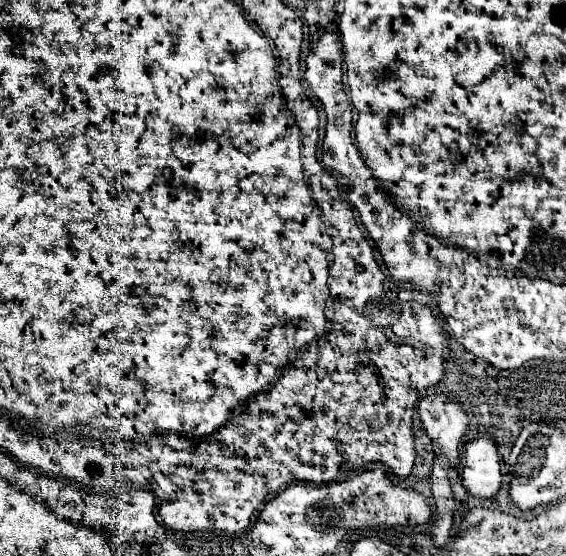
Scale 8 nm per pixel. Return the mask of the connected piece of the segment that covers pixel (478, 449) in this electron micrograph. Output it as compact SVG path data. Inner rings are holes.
M479 438L465 446L465 466L461 470L463 486L471 496L493 498L501 486L499 454L491 438Z

